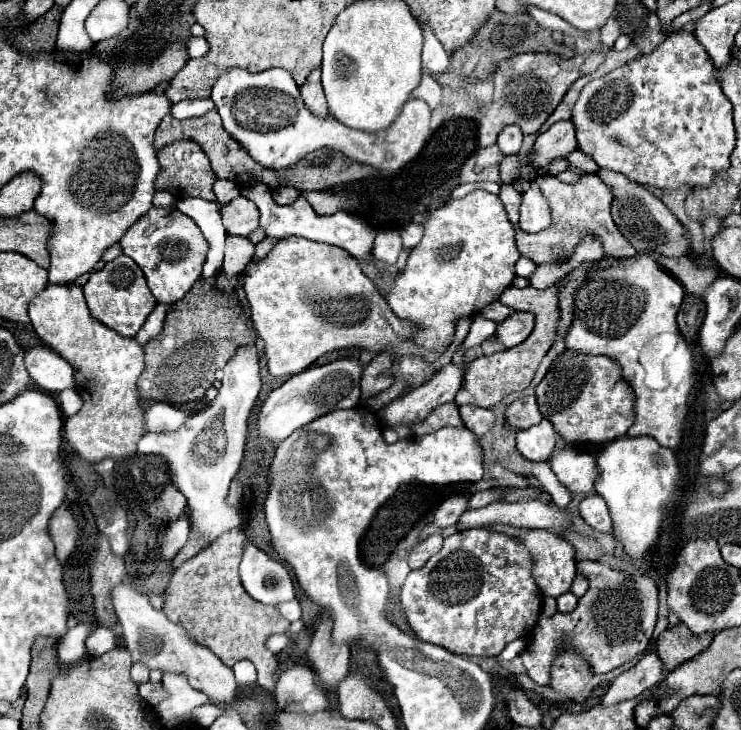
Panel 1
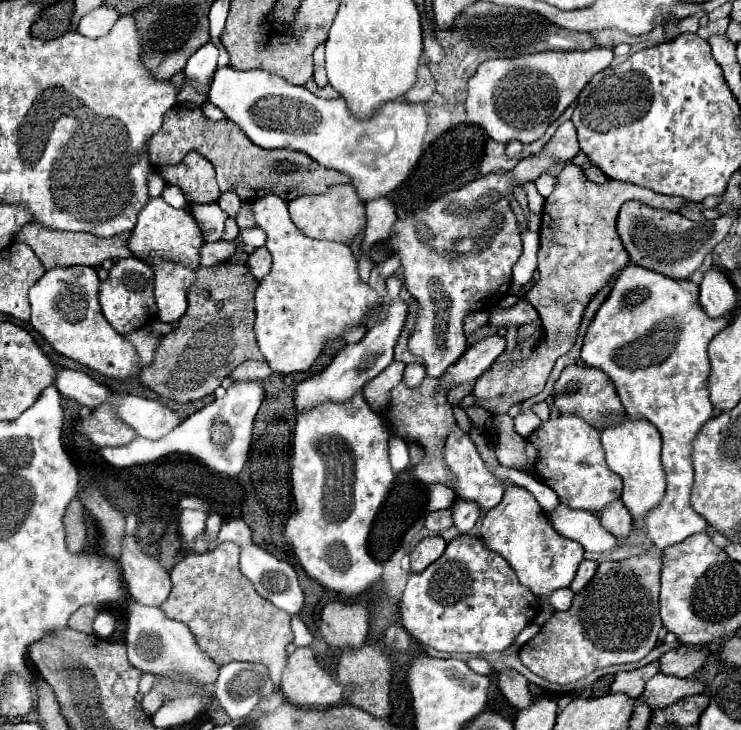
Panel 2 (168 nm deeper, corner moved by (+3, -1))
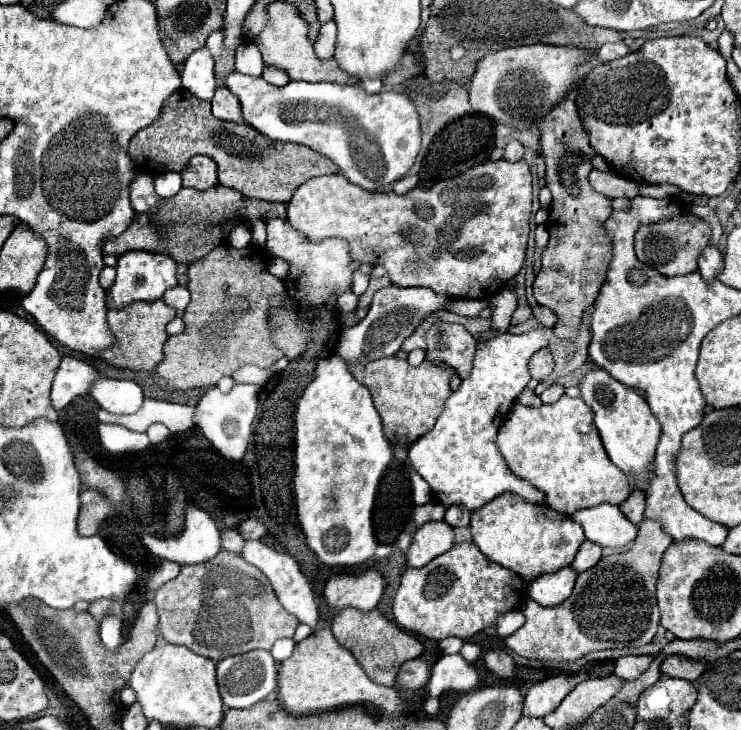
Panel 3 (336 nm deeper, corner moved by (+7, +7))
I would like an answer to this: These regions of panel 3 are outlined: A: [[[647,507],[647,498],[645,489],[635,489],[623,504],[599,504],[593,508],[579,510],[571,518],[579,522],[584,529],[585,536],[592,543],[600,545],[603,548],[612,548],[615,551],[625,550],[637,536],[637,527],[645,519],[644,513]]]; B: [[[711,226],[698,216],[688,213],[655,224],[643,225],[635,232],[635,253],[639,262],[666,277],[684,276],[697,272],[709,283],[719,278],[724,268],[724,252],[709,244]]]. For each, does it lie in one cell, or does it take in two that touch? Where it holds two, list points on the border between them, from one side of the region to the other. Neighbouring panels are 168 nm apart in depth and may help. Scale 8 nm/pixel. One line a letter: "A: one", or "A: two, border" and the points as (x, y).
A: two, border (619, 505), (619, 509), (637, 526)
B: two, border (708, 242), (699, 254), (697, 260), (698, 270)

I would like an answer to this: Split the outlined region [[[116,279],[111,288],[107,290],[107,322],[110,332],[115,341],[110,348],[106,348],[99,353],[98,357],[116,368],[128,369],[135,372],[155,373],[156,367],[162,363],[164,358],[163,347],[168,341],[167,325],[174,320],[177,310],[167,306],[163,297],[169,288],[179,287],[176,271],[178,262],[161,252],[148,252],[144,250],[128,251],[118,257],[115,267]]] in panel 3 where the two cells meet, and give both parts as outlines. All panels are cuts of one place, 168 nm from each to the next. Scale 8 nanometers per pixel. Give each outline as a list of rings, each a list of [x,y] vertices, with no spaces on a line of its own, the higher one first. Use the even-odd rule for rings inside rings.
[[[144,250],[128,251],[118,257],[115,267],[116,279],[111,288],[107,290],[107,308],[119,309],[137,301],[154,302],[163,299],[169,288],[179,287],[176,271],[178,262],[161,252],[148,252]]]
[[[164,299],[154,302],[137,301],[124,308],[108,309],[108,327],[115,341],[110,348],[102,350],[98,357],[116,368],[154,374],[164,358],[163,347],[169,338],[167,325],[176,315],[177,310],[167,306]]]

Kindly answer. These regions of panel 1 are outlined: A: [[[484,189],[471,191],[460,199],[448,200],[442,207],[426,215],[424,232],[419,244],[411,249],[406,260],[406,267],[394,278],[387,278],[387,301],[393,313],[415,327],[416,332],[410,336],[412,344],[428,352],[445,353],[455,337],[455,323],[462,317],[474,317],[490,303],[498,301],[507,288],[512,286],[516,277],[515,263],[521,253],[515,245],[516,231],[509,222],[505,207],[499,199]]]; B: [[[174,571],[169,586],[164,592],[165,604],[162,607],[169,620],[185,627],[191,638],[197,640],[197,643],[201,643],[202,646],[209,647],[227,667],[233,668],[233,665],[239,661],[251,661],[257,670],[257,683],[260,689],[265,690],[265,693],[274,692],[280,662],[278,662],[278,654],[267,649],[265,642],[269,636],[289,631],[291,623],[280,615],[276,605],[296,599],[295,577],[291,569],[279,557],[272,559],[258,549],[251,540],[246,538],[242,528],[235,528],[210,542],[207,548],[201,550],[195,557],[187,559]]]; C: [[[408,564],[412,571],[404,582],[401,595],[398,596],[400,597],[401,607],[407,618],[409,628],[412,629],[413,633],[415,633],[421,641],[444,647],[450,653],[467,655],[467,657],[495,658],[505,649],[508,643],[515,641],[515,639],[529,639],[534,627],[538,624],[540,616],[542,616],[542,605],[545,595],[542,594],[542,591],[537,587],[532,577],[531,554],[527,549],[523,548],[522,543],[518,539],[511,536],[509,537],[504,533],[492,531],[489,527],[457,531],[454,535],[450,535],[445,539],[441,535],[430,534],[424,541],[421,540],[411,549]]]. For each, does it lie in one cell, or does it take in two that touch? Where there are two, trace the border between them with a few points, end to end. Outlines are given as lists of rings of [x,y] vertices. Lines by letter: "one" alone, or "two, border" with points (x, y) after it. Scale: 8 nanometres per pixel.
A: one
B: two, border (247, 539), (243, 543), (241, 560), (237, 567), (240, 582), (252, 598), (275, 606)
C: two, border (444, 539), (441, 547), (422, 566), (412, 570)

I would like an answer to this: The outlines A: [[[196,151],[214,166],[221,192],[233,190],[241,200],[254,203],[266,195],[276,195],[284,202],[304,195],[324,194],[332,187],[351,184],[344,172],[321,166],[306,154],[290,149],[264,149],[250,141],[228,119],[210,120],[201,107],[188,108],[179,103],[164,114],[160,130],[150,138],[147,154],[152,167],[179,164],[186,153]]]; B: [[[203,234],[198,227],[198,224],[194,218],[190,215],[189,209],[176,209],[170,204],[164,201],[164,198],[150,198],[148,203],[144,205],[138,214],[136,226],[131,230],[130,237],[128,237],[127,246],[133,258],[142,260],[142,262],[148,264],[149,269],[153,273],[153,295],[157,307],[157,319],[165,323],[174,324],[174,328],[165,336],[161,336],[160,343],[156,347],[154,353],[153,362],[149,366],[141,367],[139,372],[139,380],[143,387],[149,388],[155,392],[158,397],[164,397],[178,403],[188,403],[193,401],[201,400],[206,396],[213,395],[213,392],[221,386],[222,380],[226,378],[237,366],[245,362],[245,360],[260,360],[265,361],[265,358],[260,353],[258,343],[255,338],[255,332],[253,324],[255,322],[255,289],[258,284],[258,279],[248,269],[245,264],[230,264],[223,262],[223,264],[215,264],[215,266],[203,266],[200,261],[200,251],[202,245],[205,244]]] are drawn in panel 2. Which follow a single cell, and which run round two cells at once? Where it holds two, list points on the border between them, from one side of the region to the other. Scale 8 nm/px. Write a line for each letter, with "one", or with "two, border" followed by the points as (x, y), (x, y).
A: one
B: two, border (200, 264), (187, 290), (186, 309), (174, 324)

